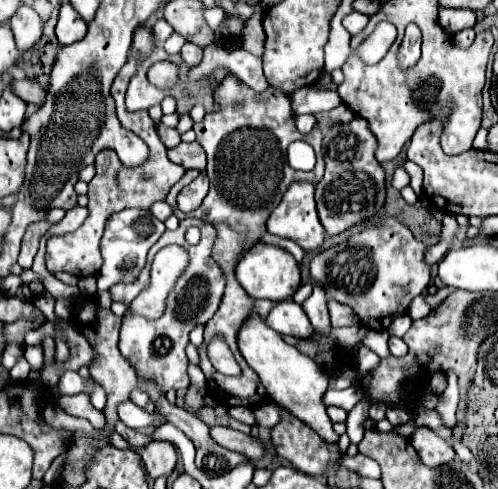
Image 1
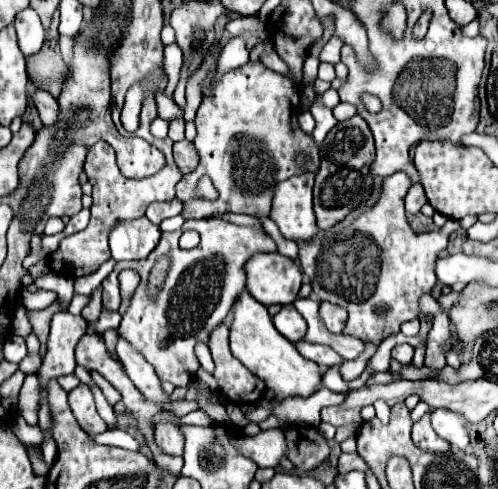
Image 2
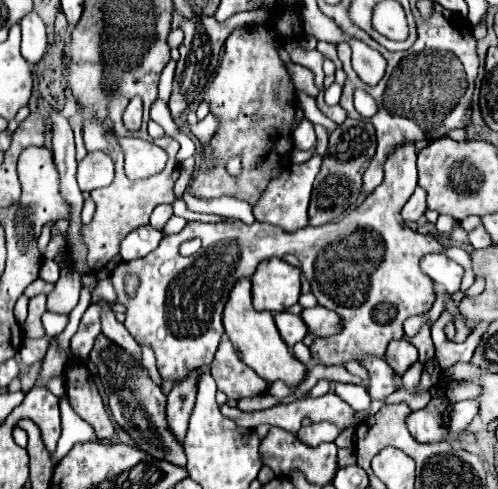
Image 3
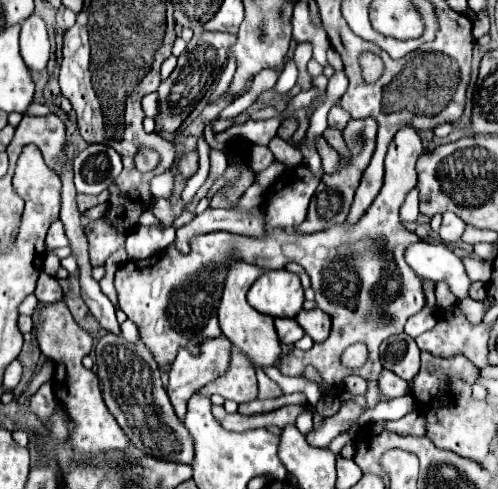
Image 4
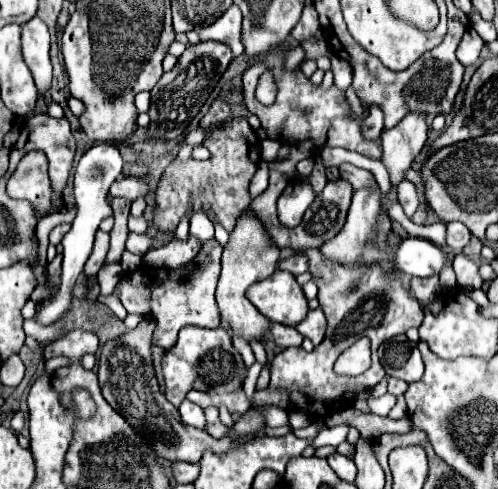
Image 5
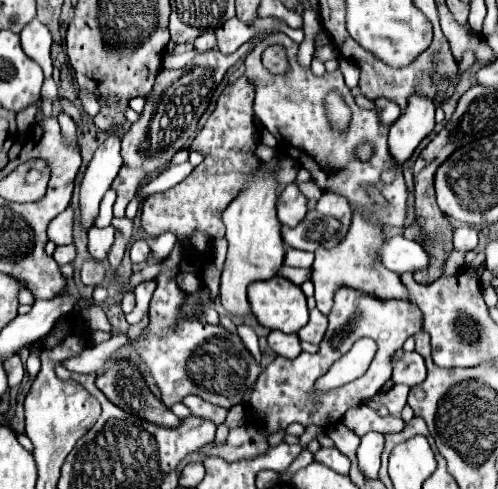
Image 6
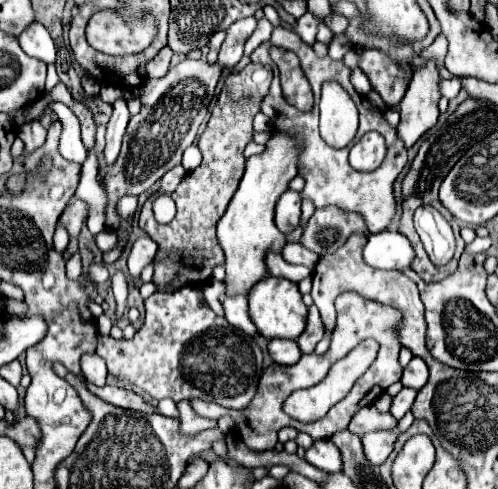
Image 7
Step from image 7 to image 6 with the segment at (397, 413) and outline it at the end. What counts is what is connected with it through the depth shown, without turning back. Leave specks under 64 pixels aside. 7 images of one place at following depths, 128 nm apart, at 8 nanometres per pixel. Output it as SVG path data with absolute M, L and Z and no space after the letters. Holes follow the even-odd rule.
M396 384L396 386L392 386L388 392L379 392L370 398L366 404L376 411L381 405L384 405L390 410L392 416L400 416L402 408L406 406L408 392L410 392L408 386L404 386L404 384Z

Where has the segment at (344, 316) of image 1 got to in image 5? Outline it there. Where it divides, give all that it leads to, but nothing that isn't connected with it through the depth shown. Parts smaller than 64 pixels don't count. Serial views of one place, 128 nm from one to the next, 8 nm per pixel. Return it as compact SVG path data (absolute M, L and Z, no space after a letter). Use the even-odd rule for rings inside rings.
M322 308L310 310L308 316L296 326L296 330L298 330L304 338L312 340L314 346L318 346L318 344L322 342L322 338L324 338L324 332L326 332L326 316L324 316Z

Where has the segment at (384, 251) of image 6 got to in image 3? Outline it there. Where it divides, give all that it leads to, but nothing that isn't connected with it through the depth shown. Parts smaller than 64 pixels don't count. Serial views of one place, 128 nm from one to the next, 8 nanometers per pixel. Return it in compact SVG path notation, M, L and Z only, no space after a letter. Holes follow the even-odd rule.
M434 252L434 254L422 256L420 270L436 284L442 284L448 294L454 294L460 290L460 280L464 270L460 264L450 260L446 252Z

